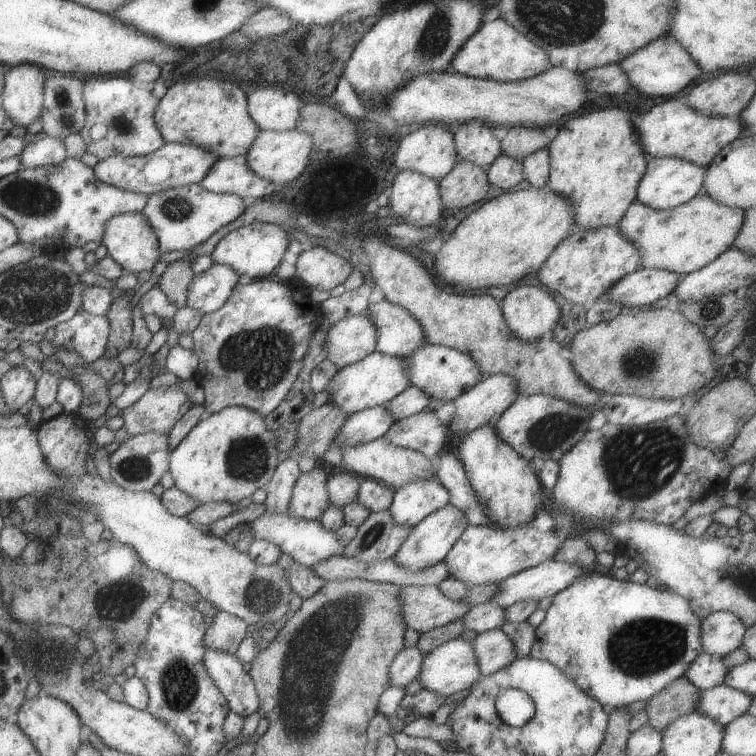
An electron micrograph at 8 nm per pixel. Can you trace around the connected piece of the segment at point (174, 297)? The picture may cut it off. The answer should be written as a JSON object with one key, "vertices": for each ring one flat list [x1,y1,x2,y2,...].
{"vertices":[[190,258,169,263,167,269,161,275,160,290,178,309,187,305,188,285,194,275]]}

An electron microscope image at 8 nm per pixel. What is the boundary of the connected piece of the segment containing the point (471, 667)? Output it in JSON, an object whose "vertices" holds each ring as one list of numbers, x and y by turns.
{"vertices":[[458,637,425,655,418,680,422,688,446,698,470,689,480,674,473,644]]}

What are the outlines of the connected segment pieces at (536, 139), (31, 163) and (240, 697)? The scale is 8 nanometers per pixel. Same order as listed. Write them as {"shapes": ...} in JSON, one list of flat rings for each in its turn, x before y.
{"shapes":[[[516,125,509,127,507,136,501,140,501,152,507,157,522,161,529,154,544,149,544,128]],[[54,137,28,143,19,157,22,169,59,165,68,158,63,140]],[[207,648,204,662,232,711,246,718,259,710,254,679,244,671,244,663,236,655]]]}

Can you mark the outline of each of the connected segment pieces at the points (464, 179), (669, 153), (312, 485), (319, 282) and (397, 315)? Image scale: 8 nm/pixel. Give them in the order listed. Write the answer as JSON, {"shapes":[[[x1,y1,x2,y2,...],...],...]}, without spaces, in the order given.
{"shapes":[[[461,159,439,180,440,198,445,208,458,211,486,198,490,186,486,168]],[[682,96,670,97,656,104,644,118,637,120,639,143,649,157,674,157,687,160,699,167,710,166,714,156,727,144,744,135,744,126,738,117,707,117,684,104]],[[315,466,311,472,301,473,298,477,287,514,307,521,319,521,330,505,327,476]],[[322,246,305,247,293,260,298,278,312,289,330,291,353,272,348,260]],[[382,299,376,303,370,303,366,314,375,324,378,336,376,351,391,357,405,357,417,350,425,342,422,325,400,305,392,304,389,300]]]}

